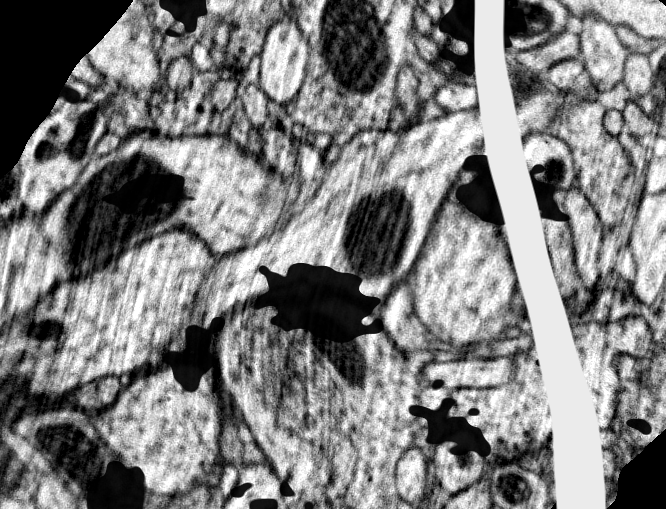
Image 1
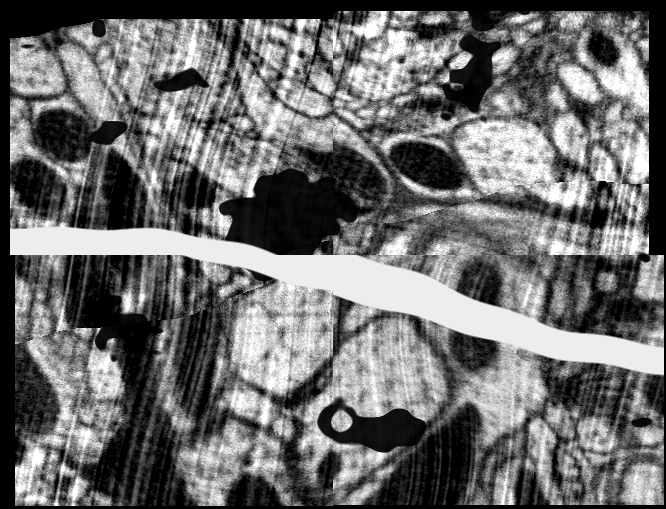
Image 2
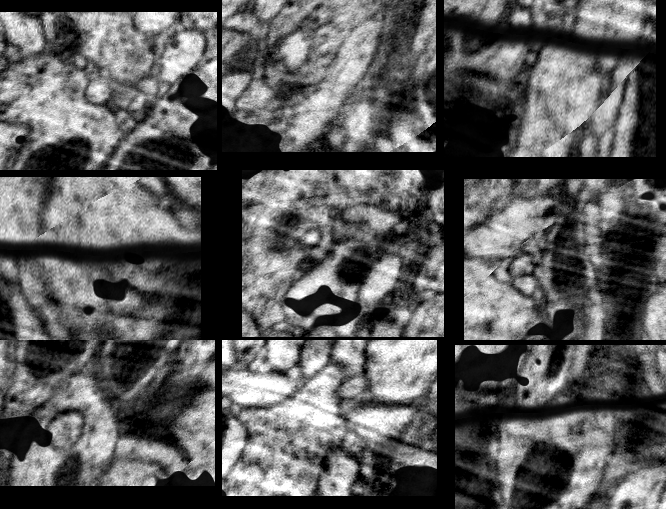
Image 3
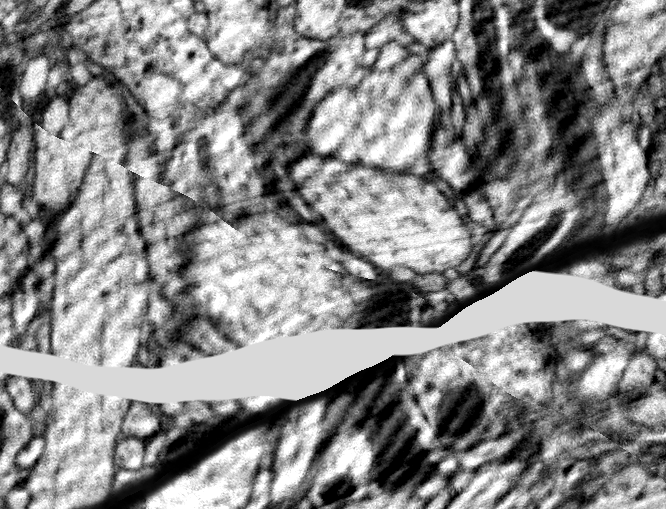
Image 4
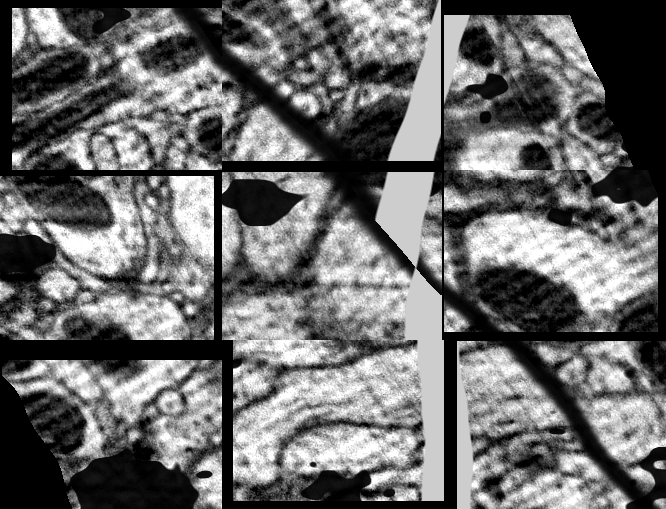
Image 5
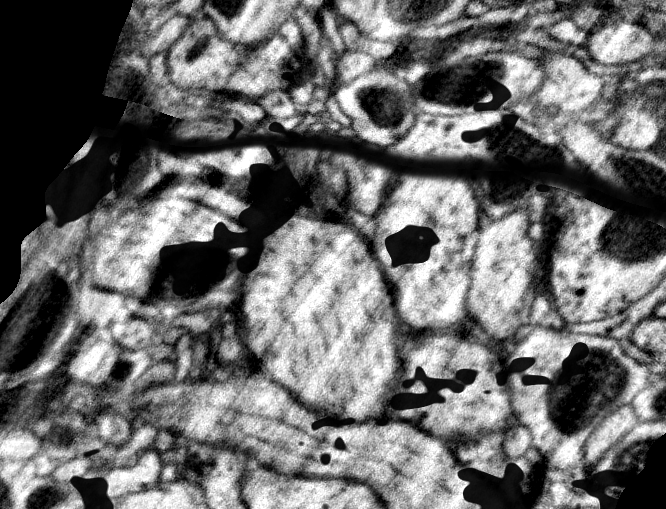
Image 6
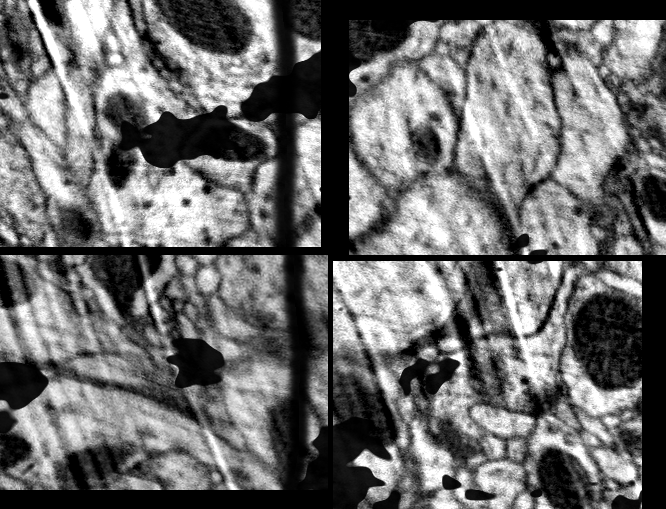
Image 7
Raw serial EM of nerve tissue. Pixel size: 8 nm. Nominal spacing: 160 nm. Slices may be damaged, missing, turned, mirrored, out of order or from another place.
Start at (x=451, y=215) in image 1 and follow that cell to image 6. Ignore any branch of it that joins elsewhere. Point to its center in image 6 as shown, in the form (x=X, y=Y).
(x=314, y=506)

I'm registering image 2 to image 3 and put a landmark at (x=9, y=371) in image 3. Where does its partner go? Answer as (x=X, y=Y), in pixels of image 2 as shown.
(x=480, y=179)

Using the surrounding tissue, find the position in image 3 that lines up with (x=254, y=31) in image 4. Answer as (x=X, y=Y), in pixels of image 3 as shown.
(x=141, y=99)

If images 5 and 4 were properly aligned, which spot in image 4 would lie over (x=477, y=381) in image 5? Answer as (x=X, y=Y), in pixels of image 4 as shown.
(x=116, y=263)

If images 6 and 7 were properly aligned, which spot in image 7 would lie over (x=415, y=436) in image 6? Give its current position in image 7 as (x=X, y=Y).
(x=456, y=177)

